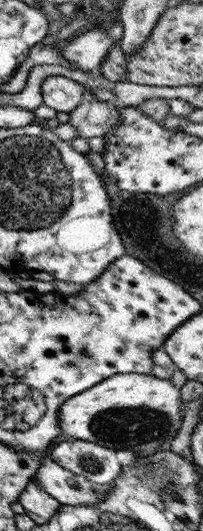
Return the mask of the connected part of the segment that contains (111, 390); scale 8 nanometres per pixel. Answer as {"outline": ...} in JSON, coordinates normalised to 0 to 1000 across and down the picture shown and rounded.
{"outline":[[[581,702],[493,716],[473,727],[404,736],[355,750],[320,751],[286,765],[281,783],[291,810],[315,819],[345,819],[365,829],[438,831],[498,838],[522,846],[611,846],[611,849],[665,849],[690,857],[749,857],[778,846],[828,838],[877,804],[887,804],[887,750],[877,727],[857,727],[837,714],[778,714],[739,704],[700,702]]]}

